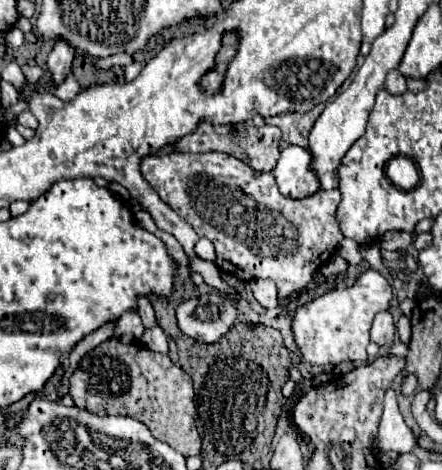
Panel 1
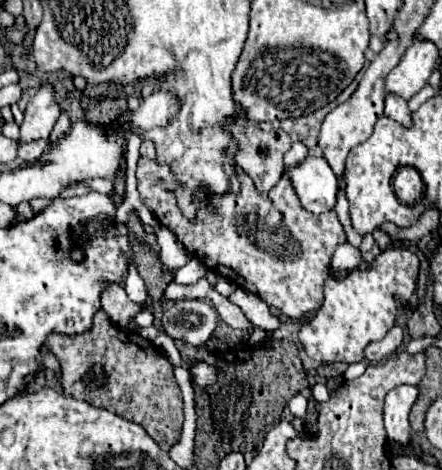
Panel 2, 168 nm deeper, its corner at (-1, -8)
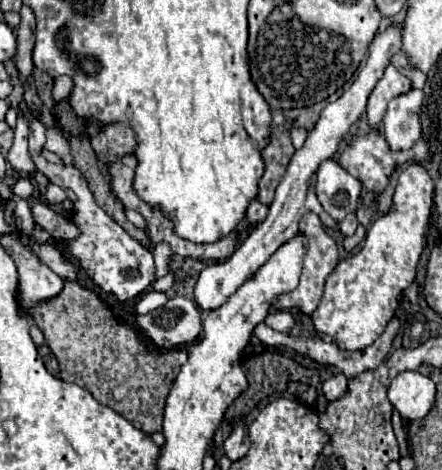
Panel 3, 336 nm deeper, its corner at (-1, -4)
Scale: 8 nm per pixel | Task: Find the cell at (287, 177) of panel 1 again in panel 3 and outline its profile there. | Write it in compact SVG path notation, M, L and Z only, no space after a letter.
M324 160L318 166L316 196L322 208L334 218L342 220L346 214L354 212L362 194L362 184L340 168L336 160Z

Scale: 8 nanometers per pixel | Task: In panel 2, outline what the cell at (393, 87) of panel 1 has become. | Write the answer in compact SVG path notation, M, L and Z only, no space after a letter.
M388 94L386 96L386 108L384 108L384 116L388 116L390 120L402 124L404 128L412 126L412 112L408 110L408 102L396 94Z

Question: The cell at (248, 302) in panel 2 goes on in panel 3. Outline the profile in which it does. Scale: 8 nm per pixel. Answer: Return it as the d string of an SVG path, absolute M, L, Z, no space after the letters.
M272 310L268 312L266 320L264 320L270 328L278 330L278 332L290 332L290 328L294 326L294 318L290 312L282 312L282 310Z

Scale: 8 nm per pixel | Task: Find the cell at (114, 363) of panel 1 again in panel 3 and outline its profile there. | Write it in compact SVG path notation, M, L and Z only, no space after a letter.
M68 282L62 290L62 294L50 302L38 304L32 310L32 318L42 330L46 344L54 352L58 364L60 364L60 378L66 382L74 382L86 390L92 392L92 396L100 402L130 420L138 430L146 434L162 432L162 416L164 416L164 404L166 396L180 372L180 366L186 362L184 350L162 350L152 344L148 344L136 328L130 324L122 324L116 320L112 310L90 290L82 288L76 282Z

